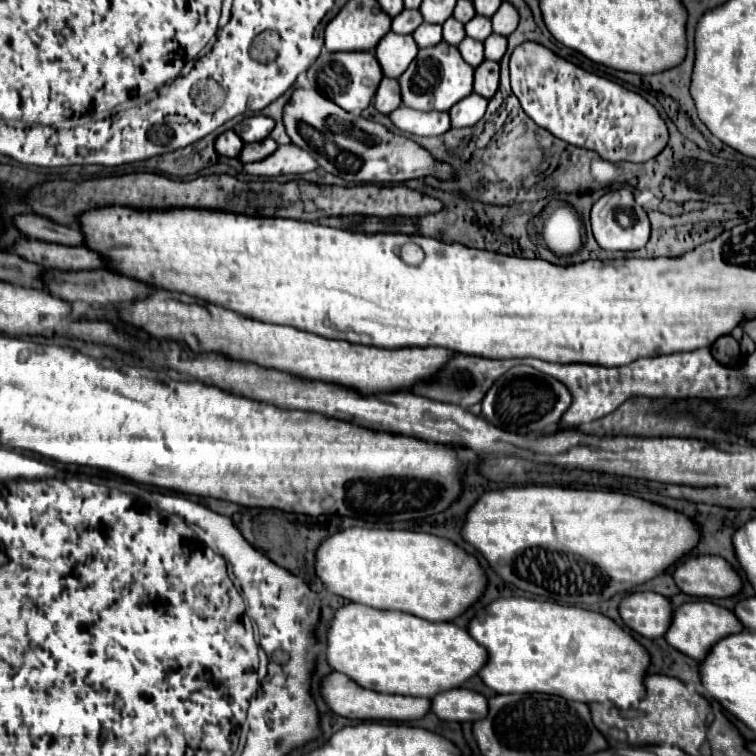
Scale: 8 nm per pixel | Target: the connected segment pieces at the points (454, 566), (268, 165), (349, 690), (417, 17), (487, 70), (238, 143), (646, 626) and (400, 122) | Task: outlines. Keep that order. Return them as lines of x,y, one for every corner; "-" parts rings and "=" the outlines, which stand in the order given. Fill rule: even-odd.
345,527
327,537
315,553
315,575
331,593
381,611
403,611
427,621
451,621
461,615
485,589
485,575
477,559
447,539
407,529
=
289,143
281,145
273,155
269,155
263,161
247,163
243,167
251,175
259,177
277,177
277,175
299,175
299,173
309,173
317,169
315,157
309,157
305,149
=
329,673
321,679
319,693
327,707
347,719
361,719
361,721
411,721
419,719
429,711
429,699
421,697
407,697
407,695
387,695
387,693
377,693
371,689
363,689
349,681
349,677
341,673
=
403,9
403,11
393,19
391,29
393,29
393,33
409,35
409,33
413,33
421,23
423,23
423,17
421,17
421,13
419,13
417,9
413,9
413,11
=
483,61
475,69
475,83
473,91
485,99
491,99
499,85
499,63
495,61
=
225,131
225,133
221,133
221,135
217,137
217,141
215,141
215,149
217,149
217,153
223,155
223,157
237,157
237,155
241,153
243,145
245,145
245,143
237,137
235,131
=
653,591
629,593
619,603
619,615
629,629
643,637
657,639
671,623
671,603
=
409,107
395,109
389,119
403,133
419,135
419,137
435,137
449,131
449,115
447,113
421,113

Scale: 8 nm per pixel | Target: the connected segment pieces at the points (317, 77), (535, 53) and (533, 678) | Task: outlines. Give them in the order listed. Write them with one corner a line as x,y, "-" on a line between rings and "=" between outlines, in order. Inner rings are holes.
323,51
317,61
309,67
307,79
315,91
337,103
341,109
349,113
361,113
373,99
377,85
381,83
381,67
373,53
327,53
=
539,43
519,45
509,61
511,89
523,111
543,129
571,145
597,151
607,161
643,163
667,145
667,125
639,93
557,57
=
499,597
469,619
467,631
487,649
487,663
477,675
495,693
555,693
573,701
597,701
619,709
629,709
645,697
643,677
649,665
649,653
615,621
601,613
581,607
565,607
538,597

